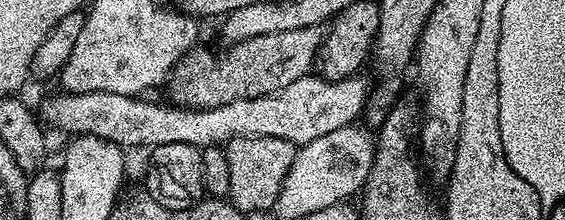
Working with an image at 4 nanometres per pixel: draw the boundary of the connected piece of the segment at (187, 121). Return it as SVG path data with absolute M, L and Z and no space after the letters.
M308 73L303 76L302 79L293 81L293 85L285 85L285 89L275 92L274 95L262 95L261 97L253 97L252 99L238 99L237 101L229 101L223 103L219 107L209 107L206 109L196 109L186 105L170 105L166 107L163 103L146 103L146 98L131 96L117 93L85 93L85 94L73 94L71 92L58 93L59 95L53 95L45 98L37 106L37 119L39 123L48 130L55 129L57 131L67 131L69 135L91 135L97 136L99 139L108 140L111 143L115 143L124 149L130 149L130 147L144 147L144 149L150 149L152 147L160 147L161 145L177 145L178 143L184 143L185 145L193 145L200 149L205 147L218 147L220 145L226 145L231 142L232 139L240 139L241 137L281 137L281 141L289 141L296 145L302 145L309 141L317 141L317 137L325 137L325 133L333 133L333 129L341 129L342 127L352 126L356 122L355 119L364 114L367 106L367 97L369 94L369 83L360 77L352 77L349 79L342 79L341 81L329 81L324 79L315 73Z

